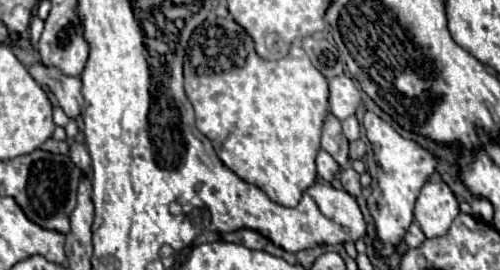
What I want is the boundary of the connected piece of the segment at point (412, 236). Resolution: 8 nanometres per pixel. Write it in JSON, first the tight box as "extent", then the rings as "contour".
{"extent":[405,221,425,247],"contour":[[[413,221],[411,227],[409,227],[409,231],[407,231],[407,235],[405,235],[405,243],[409,247],[419,247],[423,241],[425,241],[425,235],[423,235],[421,227],[417,225],[417,221]]]}

